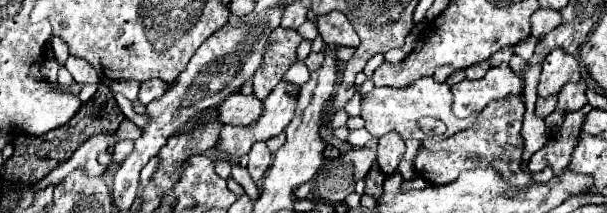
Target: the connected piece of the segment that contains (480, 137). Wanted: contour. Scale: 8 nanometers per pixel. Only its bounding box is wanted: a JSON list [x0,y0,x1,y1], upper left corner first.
[418,97,531,187]

